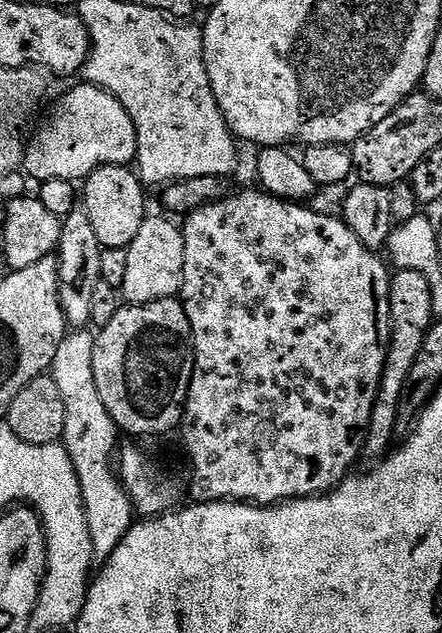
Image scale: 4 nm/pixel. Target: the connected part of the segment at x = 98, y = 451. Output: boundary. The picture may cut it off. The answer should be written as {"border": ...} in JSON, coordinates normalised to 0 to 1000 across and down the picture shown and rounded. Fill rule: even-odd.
{"border":[[[179,518],[154,526],[138,550],[129,550],[129,562],[115,577],[111,596],[129,607],[138,632],[147,632],[147,682],[138,701],[156,714],[174,746],[174,758],[183,765],[215,878],[217,883],[240,885],[296,839],[301,801],[256,735],[265,706],[271,703],[274,681],[260,671],[256,657],[247,657],[238,638],[229,638],[229,619],[219,619],[219,600],[210,594],[217,529],[204,528],[206,524],[204,520]]]}

